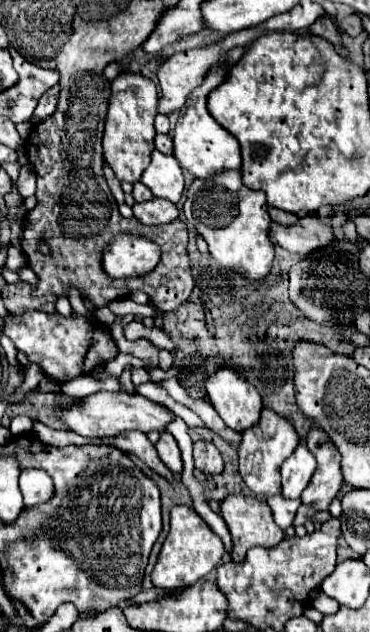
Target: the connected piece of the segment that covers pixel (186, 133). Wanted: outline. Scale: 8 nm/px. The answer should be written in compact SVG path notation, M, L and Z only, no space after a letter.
M222 54L222 58L216 62L216 66L210 66L204 82L194 90L194 94L188 96L186 106L184 106L186 112L178 118L176 128L174 128L174 138L172 138L172 142L174 142L174 158L194 178L208 178L208 176L212 176L216 172L222 172L222 170L240 170L240 166L242 166L238 140L228 130L224 130L210 116L210 112L206 108L208 94L226 80L228 72L230 72L228 54Z

